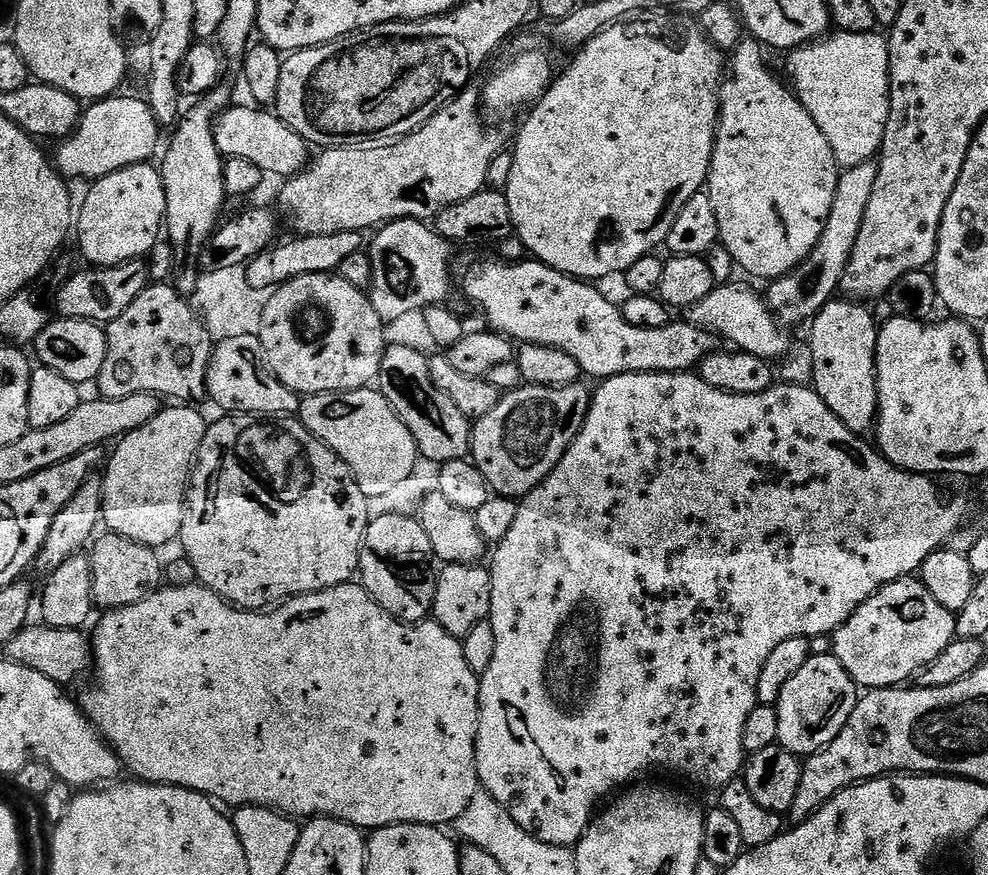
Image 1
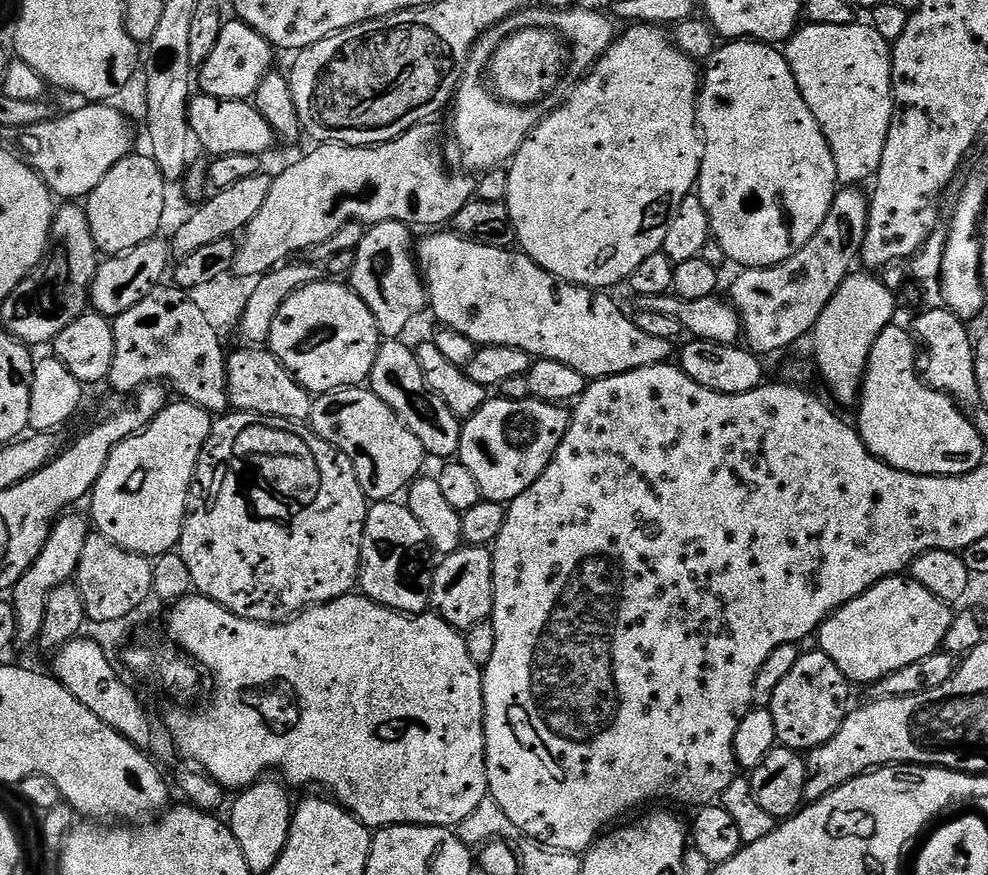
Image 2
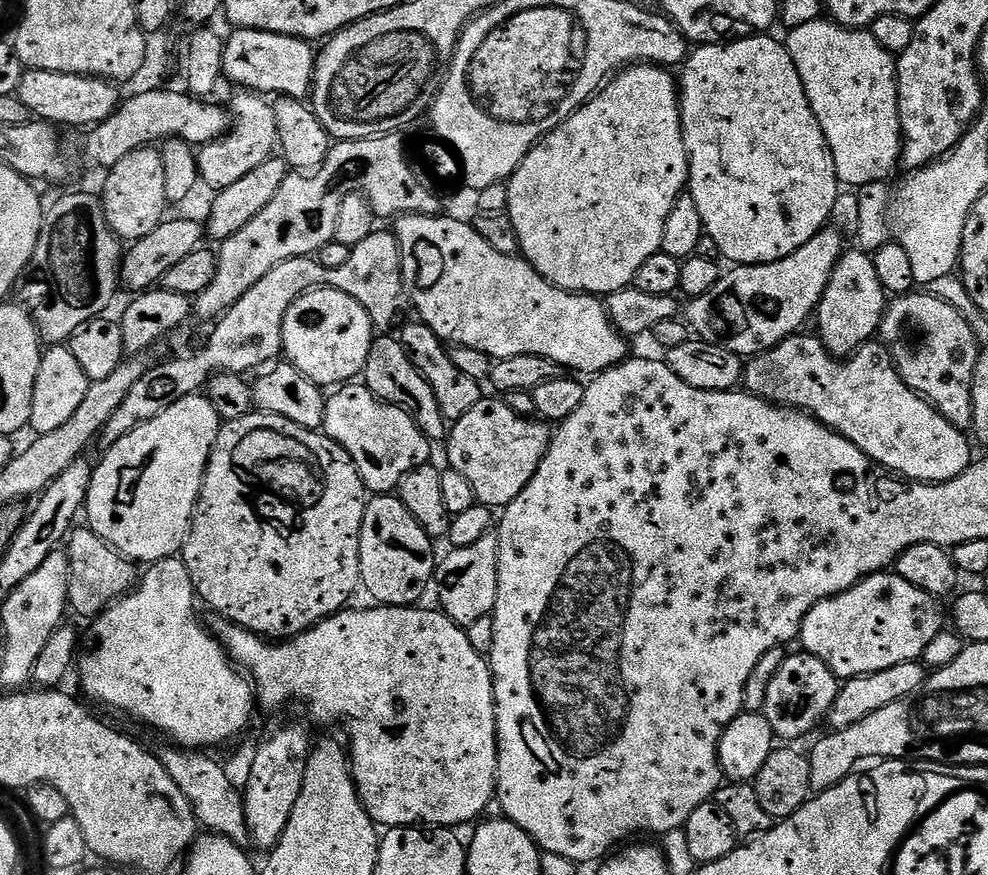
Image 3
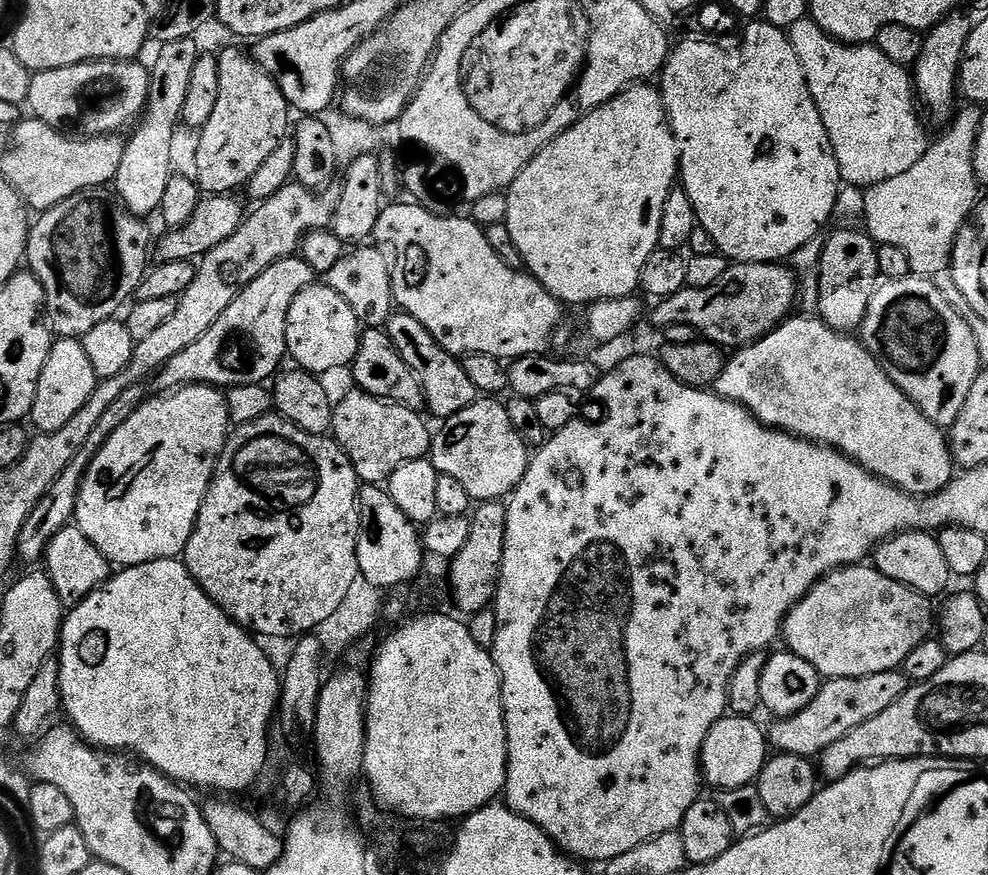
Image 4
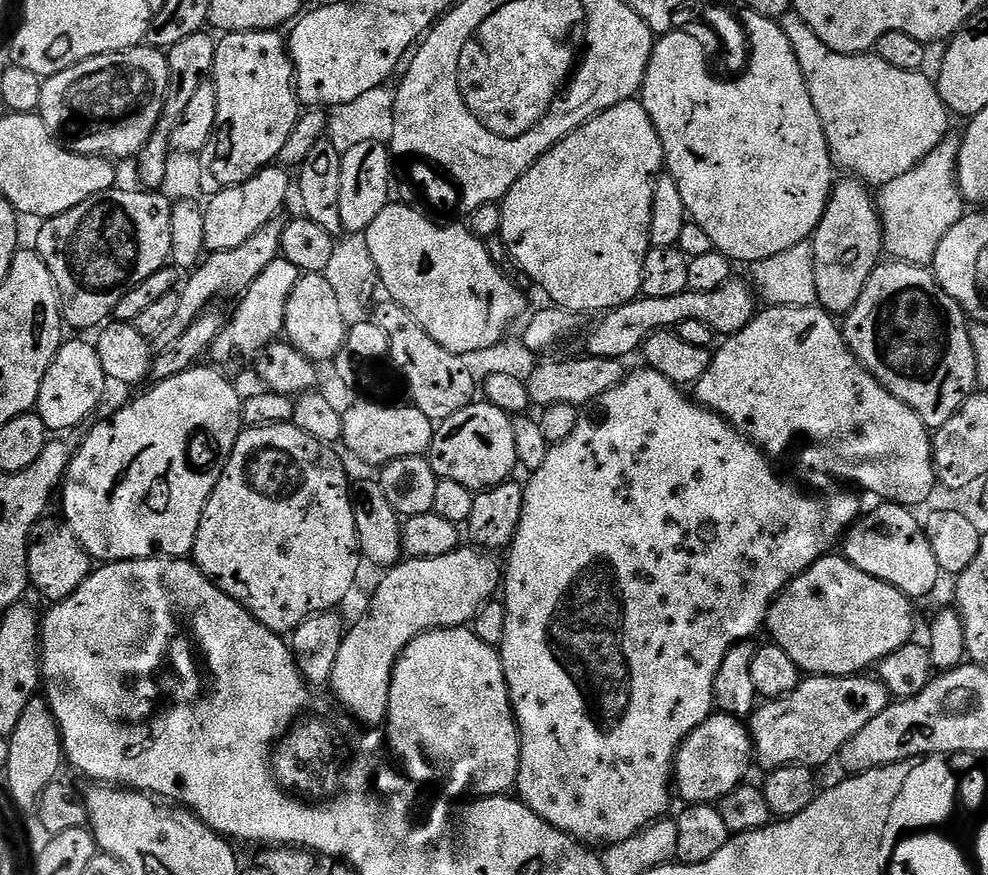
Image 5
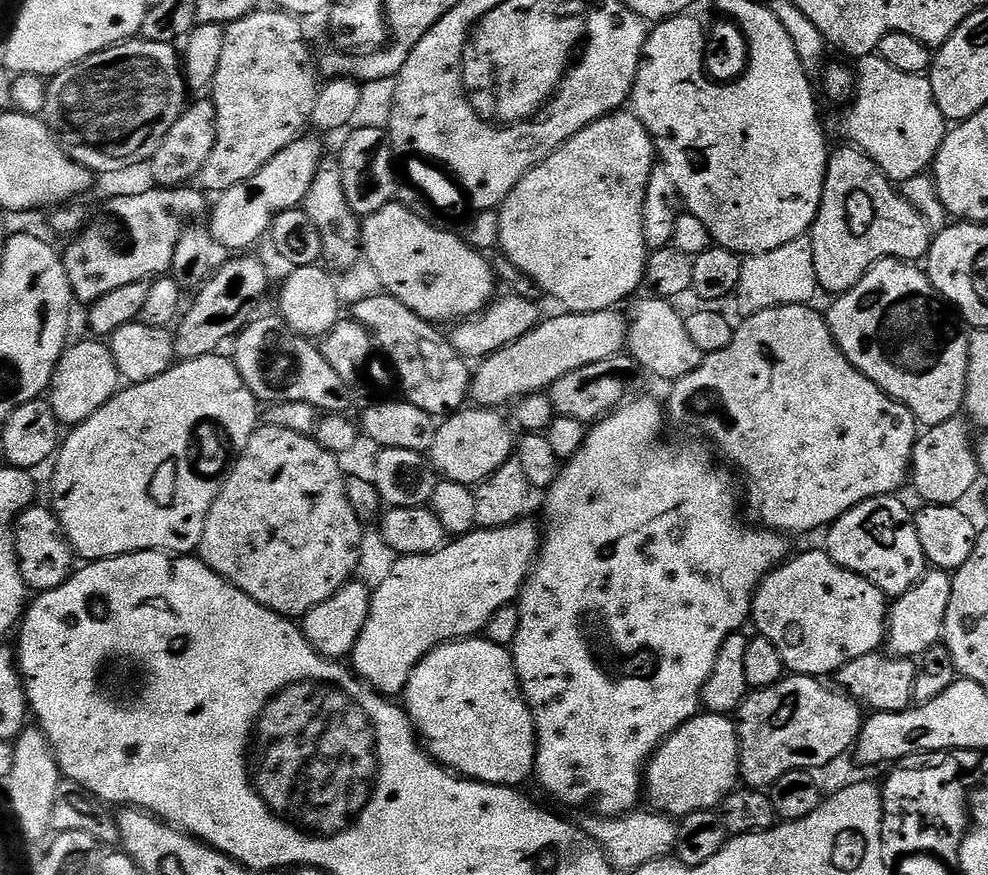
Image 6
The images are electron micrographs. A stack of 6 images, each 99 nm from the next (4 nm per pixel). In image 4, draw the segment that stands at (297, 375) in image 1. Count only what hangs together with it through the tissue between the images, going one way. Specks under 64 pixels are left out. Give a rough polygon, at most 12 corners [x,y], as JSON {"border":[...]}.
{"border":[[323,282],[298,293],[288,356],[303,371],[347,369],[361,317]]}

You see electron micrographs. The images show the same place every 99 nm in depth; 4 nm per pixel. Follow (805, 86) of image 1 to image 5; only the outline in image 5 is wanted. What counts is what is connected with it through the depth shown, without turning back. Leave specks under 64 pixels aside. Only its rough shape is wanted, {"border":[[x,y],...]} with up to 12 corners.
{"border":[[794,10],[832,163],[869,186],[949,135],[931,75],[838,54]]}

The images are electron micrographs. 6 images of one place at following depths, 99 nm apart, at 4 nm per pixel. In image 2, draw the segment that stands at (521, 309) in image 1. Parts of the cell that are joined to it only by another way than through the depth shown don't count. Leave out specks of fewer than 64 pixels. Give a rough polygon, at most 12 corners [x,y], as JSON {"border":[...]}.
{"border":[[436,230],[443,327],[589,381],[673,359],[607,291]]}

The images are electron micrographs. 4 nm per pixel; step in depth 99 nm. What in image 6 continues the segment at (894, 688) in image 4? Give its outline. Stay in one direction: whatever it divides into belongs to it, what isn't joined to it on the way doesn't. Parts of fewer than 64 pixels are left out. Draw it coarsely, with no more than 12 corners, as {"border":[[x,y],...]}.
{"border":[[815,676],[755,689],[734,723],[740,780],[824,768],[861,705]]}

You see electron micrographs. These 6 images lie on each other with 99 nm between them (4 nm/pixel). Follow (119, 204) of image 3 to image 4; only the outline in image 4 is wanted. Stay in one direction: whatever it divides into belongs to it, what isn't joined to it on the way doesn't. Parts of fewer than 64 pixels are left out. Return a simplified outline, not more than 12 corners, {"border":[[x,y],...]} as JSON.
{"border":[[202,48],[155,50],[148,106],[127,137],[114,191],[141,218],[159,213],[172,143]]}

